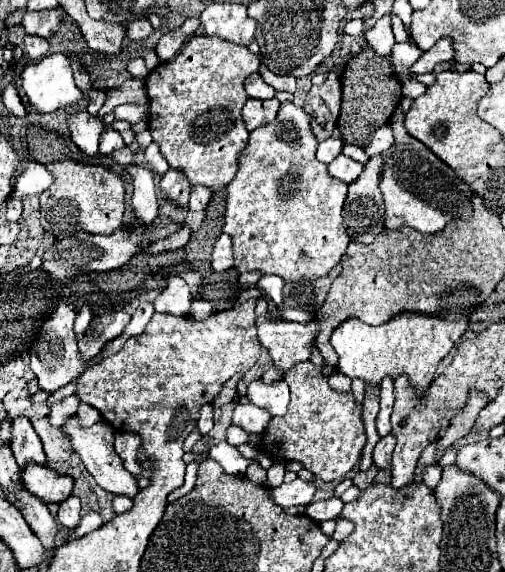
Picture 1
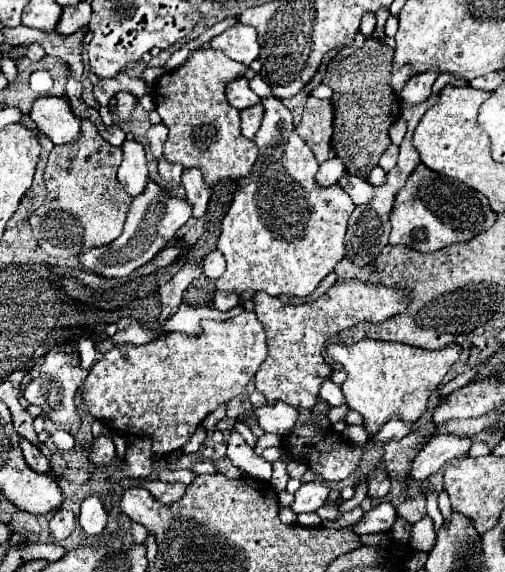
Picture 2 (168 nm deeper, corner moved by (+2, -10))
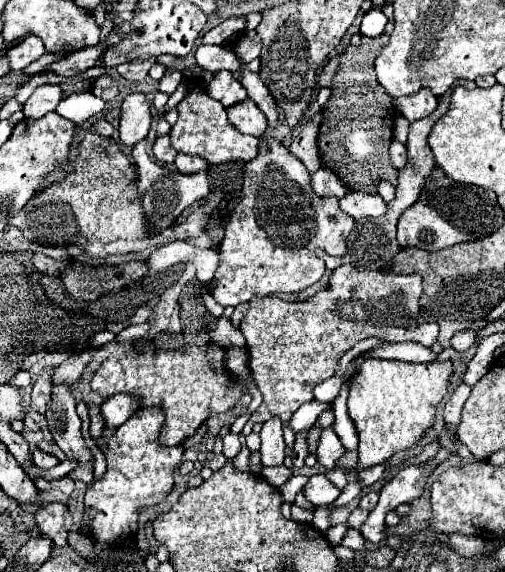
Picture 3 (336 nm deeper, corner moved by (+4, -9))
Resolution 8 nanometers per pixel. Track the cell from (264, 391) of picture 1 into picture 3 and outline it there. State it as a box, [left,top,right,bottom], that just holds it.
[260,417,286,467]

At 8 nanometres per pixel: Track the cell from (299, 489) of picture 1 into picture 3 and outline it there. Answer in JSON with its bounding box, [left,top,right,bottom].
[304,475,340,507]

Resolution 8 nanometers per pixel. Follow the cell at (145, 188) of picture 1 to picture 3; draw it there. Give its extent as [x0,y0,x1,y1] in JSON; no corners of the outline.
[120,93,150,147]

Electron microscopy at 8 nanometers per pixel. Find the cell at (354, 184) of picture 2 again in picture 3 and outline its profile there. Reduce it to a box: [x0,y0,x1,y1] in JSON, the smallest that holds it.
[340,191,386,219]

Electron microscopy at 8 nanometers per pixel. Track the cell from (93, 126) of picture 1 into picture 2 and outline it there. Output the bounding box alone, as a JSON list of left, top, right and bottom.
[30,96,80,144]

